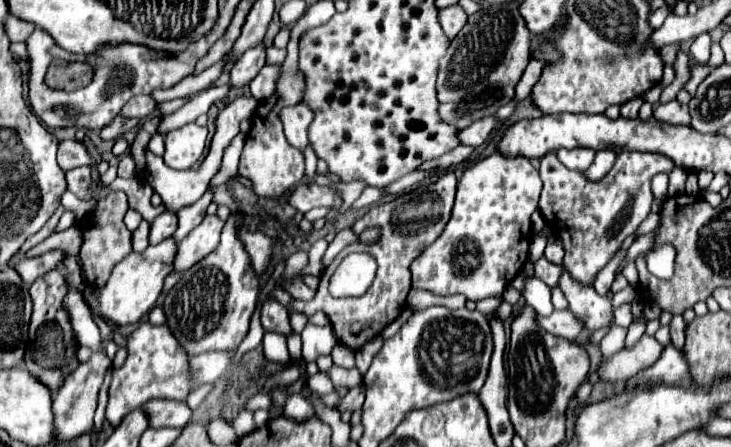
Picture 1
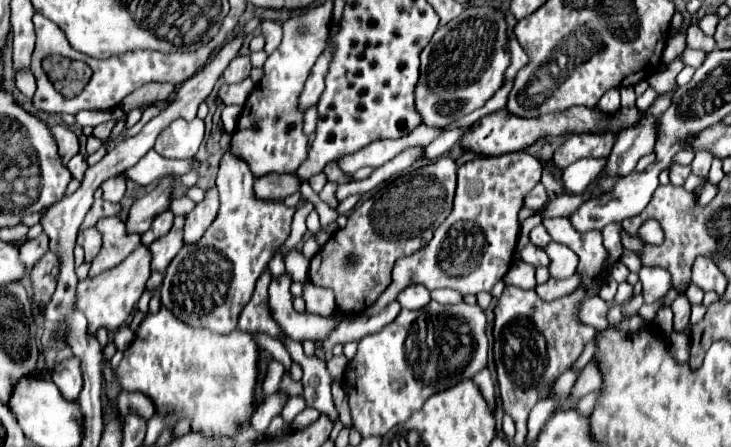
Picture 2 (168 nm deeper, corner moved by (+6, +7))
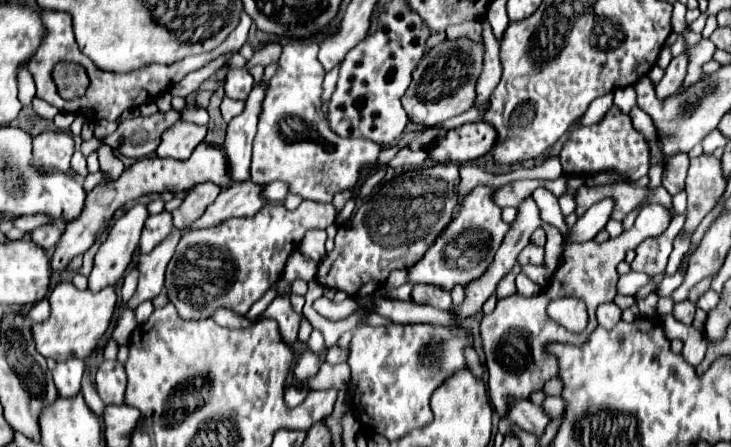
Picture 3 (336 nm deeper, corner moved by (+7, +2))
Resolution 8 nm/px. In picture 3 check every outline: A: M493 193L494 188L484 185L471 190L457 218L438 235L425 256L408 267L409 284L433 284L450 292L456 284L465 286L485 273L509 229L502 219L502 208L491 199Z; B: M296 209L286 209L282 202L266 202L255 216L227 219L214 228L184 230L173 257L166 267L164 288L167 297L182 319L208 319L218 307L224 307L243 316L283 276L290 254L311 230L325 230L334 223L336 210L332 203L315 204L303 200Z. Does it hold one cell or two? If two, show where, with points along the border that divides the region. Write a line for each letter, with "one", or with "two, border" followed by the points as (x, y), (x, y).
A: one
B: one

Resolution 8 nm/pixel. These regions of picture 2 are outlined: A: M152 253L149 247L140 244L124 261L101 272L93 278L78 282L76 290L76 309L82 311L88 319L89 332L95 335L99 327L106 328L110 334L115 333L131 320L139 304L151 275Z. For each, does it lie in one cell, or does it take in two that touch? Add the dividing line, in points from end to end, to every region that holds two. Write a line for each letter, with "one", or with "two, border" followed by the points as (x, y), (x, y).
A: one

